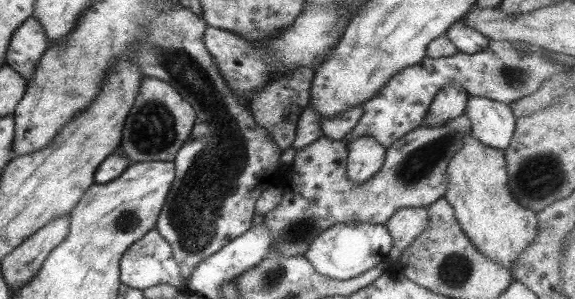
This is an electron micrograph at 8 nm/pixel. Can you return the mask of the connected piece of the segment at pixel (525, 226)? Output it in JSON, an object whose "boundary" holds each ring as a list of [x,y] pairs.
{"boundary":[[[466,135],[460,148],[448,159],[445,171],[447,185],[443,198],[450,204],[462,234],[482,256],[511,273],[519,252],[534,242],[538,221],[537,212],[522,208],[510,195],[503,151],[484,146]]]}

